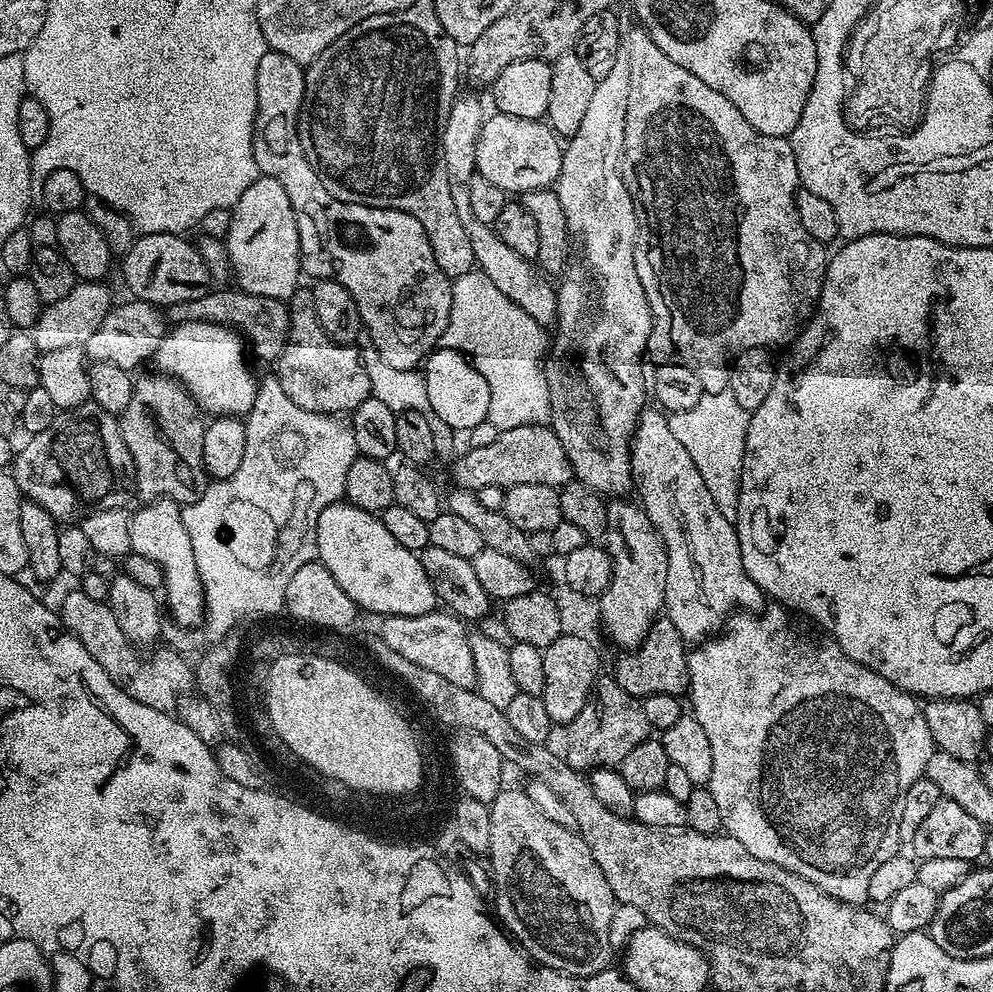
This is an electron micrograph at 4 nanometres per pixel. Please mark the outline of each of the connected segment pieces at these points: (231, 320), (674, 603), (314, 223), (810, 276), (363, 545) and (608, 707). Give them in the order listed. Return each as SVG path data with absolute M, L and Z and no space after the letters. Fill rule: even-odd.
M214 288L202 298L167 305L164 313L165 321L174 326L185 324L188 321L210 321L212 324L229 327L240 333L250 343L251 351L253 348L260 359L272 360L271 362L279 359L288 340L289 314L287 305L280 300L250 295L239 288L233 288L233 290L216 290Z
M648 406L640 413L640 422L636 425L636 432L632 436L632 474L635 487L637 489L640 487L639 503L650 518L654 530L658 530L658 534L666 546L666 562L668 565L666 566L664 612L666 613L666 619L674 622L675 628L678 629L678 634L682 634L684 641L695 646L717 635L725 627L729 617L737 610L747 610L752 614L759 613L765 607L766 597L760 587L750 578L750 574L746 574L746 570L742 566L742 550L738 542L736 525L726 518L726 514L722 514L722 510L718 510L718 506L714 506L714 498L710 498L710 490L706 490L706 482L702 482L702 474L698 470L698 466L694 466L694 458L690 458L690 454L686 454L686 449L682 446L682 442L678 442L678 438L674 438L674 434L670 431L670 426L668 425L668 416L659 407Z
M267 51L262 54L262 62L258 62L258 74L256 75L256 93L258 94L258 106L256 107L256 129L252 131L252 149L254 150L254 162L258 166L261 176L274 178L274 182L279 182L282 190L286 190L286 198L290 198L290 206L296 215L296 226L298 228L298 242L300 243L300 266L305 277L312 276L316 280L336 280L349 292L358 306L360 323L362 328L369 332L374 346L378 348L379 354L392 367L398 370L413 370L417 366L423 365L429 352L433 351L440 344L440 336L446 330L448 319L450 318L450 306L452 305L452 286L450 278L434 262L434 254L430 250L430 242L426 238L426 230L418 218L406 214L402 210L393 208L371 208L368 204L347 204L338 198L334 198L322 186L318 174L310 166L310 162L304 153L300 151L300 135L296 133L296 119L300 117L300 107L304 101L304 68L294 58L286 58L286 54L278 54L274 51Z
M643 26L635 27L630 29L629 32L627 29L622 36L623 55L630 58L630 102L626 102L626 134L624 135L622 171L624 184L627 186L630 198L636 207L636 221L638 222L638 234L634 246L634 266L638 270L638 282L642 282L642 290L646 290L646 302L652 311L652 333L648 339L647 355L651 359L653 356L653 361L662 364L677 364L694 370L694 374L698 374L698 382L702 382L705 392L723 392L728 387L728 369L732 367L732 362L736 357L741 356L742 353L751 348L772 350L775 349L775 344L791 345L792 341L800 335L804 325L812 319L812 313L816 311L816 304L820 301L820 291L824 285L824 272L828 268L830 256L825 245L818 243L814 238L810 238L810 234L806 234L806 230L802 230L802 222L798 218L798 210L796 209L796 194L801 187L801 183L798 174L798 162L794 158L791 139L762 134L758 130L754 130L754 126L750 126L750 122L746 122L746 118L742 118L738 106L734 106L734 102L730 102L730 98L726 98L726 94L714 90L714 86L706 86L706 82L702 82L702 78L698 78L694 74L690 74L690 70L678 66L678 62L674 62L674 58L666 58L666 54L662 54L662 50L658 50L658 46L652 41L645 28Z
M347 502L326 506L318 514L316 555L334 574L334 582L346 590L357 609L377 612L377 617L417 616L433 611L438 601L419 555L402 546L382 526L379 515Z
M602 674L596 679L586 706L582 706L582 710L578 710L575 718L566 725L566 732L568 745L562 749L563 755L573 768L581 770L619 766L634 746L638 746L650 736L640 700L626 694L626 690L618 686L615 675L612 674Z

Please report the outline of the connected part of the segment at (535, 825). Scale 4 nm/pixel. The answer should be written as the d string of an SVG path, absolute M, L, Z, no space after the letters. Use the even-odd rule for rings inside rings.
M505 787L497 797L490 803L490 846L486 853L490 861L490 871L492 873L492 882L494 885L494 901L496 900L496 912L499 923L525 948L527 955L537 964L543 964L550 970L558 970L567 976L593 976L598 974L604 968L609 967L612 961L612 915L618 909L618 901L613 896L598 862L594 862L594 854L590 854L590 846L581 838L579 832L572 831L563 826L558 826L553 819L549 819L542 810L538 808L527 797L524 790L518 790Z

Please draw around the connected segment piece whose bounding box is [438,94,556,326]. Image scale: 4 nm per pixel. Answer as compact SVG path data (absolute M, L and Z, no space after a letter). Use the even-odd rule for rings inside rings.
M464 94L457 95L452 101L452 109L443 117L442 131L438 139L446 174L452 184L454 206L458 210L458 218L462 218L462 226L466 226L470 246L474 246L476 268L484 272L486 278L490 278L490 282L494 282L494 286L498 286L498 290L506 294L506 298L510 298L519 308L526 310L530 318L534 318L539 324L552 326L556 322L556 288L547 284L549 281L543 275L538 274L537 269L529 260L514 254L514 250L510 250L510 246L506 246L498 238L493 225L478 222L470 210L468 182L472 176L477 175L476 142L485 119L486 111L484 112L483 106L480 105L479 98L464 96Z

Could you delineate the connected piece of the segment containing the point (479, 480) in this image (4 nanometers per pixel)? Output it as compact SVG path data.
M514 426L514 430L499 431L490 445L469 447L465 451L452 464L451 483L474 493L482 490L482 486L498 486L507 490L523 484L541 484L559 490L574 480L566 452L551 426Z

